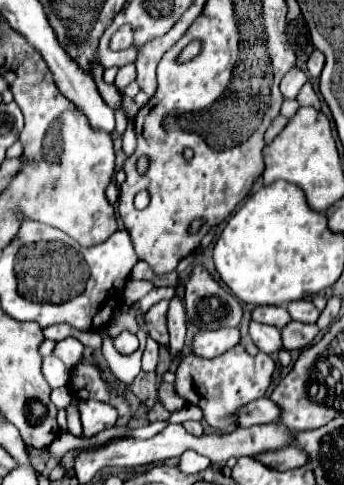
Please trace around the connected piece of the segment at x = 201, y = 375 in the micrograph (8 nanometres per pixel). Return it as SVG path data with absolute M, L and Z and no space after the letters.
M237 344L235 348L231 348L229 352L217 356L213 360L199 358L193 354L187 354L185 358L181 358L181 364L177 368L175 388L185 398L185 402L197 404L203 410L205 420L213 428L229 430L231 426L237 426L233 420L233 412L237 412L241 406L249 404L251 400L265 396L265 390L271 384L273 370L275 370L275 362L269 354L259 352L253 358L245 352L245 348L241 344Z

